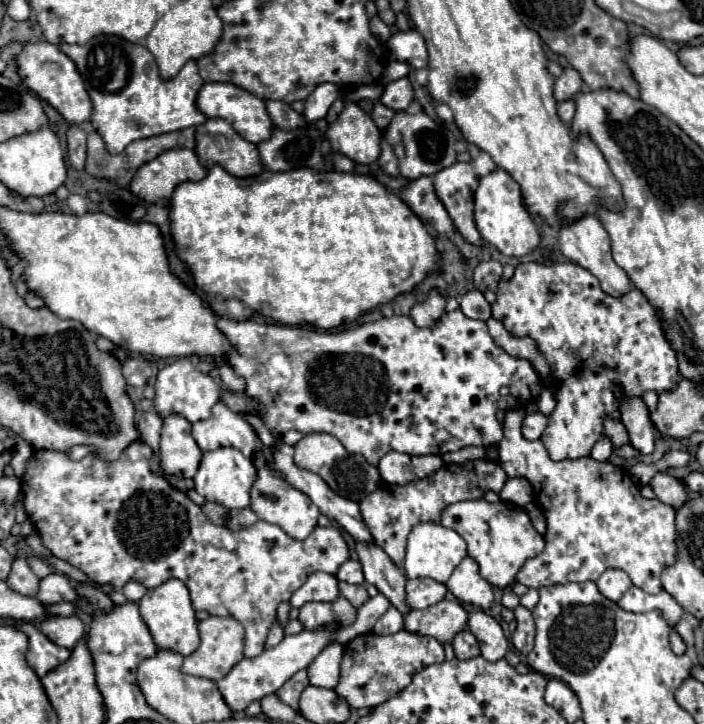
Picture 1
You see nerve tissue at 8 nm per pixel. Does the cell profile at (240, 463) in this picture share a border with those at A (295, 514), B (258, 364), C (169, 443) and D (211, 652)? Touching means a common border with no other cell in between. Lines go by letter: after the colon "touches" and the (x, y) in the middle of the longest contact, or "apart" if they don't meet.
A: touches (253, 484)
B: apart
C: touches (199, 465)
D: apart

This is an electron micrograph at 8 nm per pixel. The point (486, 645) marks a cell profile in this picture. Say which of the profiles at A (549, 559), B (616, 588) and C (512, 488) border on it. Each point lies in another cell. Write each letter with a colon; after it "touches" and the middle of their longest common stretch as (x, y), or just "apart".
A: apart
B: apart
C: apart

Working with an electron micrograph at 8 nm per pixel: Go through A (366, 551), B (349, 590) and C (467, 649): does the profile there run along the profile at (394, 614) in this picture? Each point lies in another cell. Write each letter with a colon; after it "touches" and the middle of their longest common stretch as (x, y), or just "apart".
A: touches (398, 609)
B: apart
C: apart

